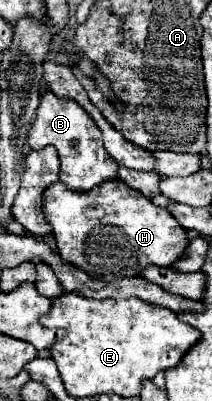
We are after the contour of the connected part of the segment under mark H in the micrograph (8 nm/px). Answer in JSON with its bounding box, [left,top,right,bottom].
[44,179,188,281]

